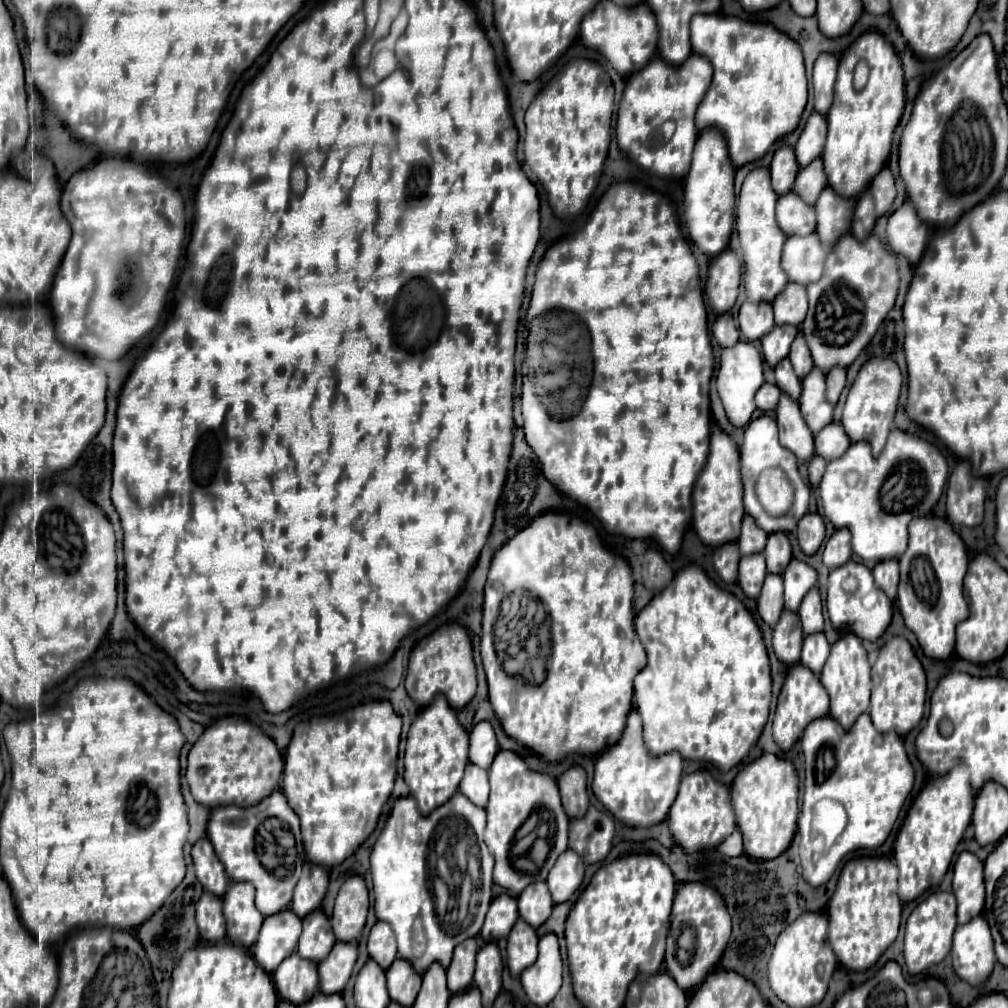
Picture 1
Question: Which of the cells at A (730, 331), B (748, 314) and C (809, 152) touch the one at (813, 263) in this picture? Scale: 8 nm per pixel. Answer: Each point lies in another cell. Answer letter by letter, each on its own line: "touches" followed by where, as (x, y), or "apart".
A: apart
B: apart
C: apart

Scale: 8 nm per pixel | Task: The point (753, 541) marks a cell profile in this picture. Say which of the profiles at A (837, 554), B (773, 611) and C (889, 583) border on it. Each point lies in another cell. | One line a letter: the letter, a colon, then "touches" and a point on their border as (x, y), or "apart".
A: apart
B: apart
C: apart

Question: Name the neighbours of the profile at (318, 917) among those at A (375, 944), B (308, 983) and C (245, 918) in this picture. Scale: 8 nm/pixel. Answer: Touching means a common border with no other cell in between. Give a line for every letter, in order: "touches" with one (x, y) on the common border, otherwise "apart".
A: apart
B: touches (305, 959)
C: apart

